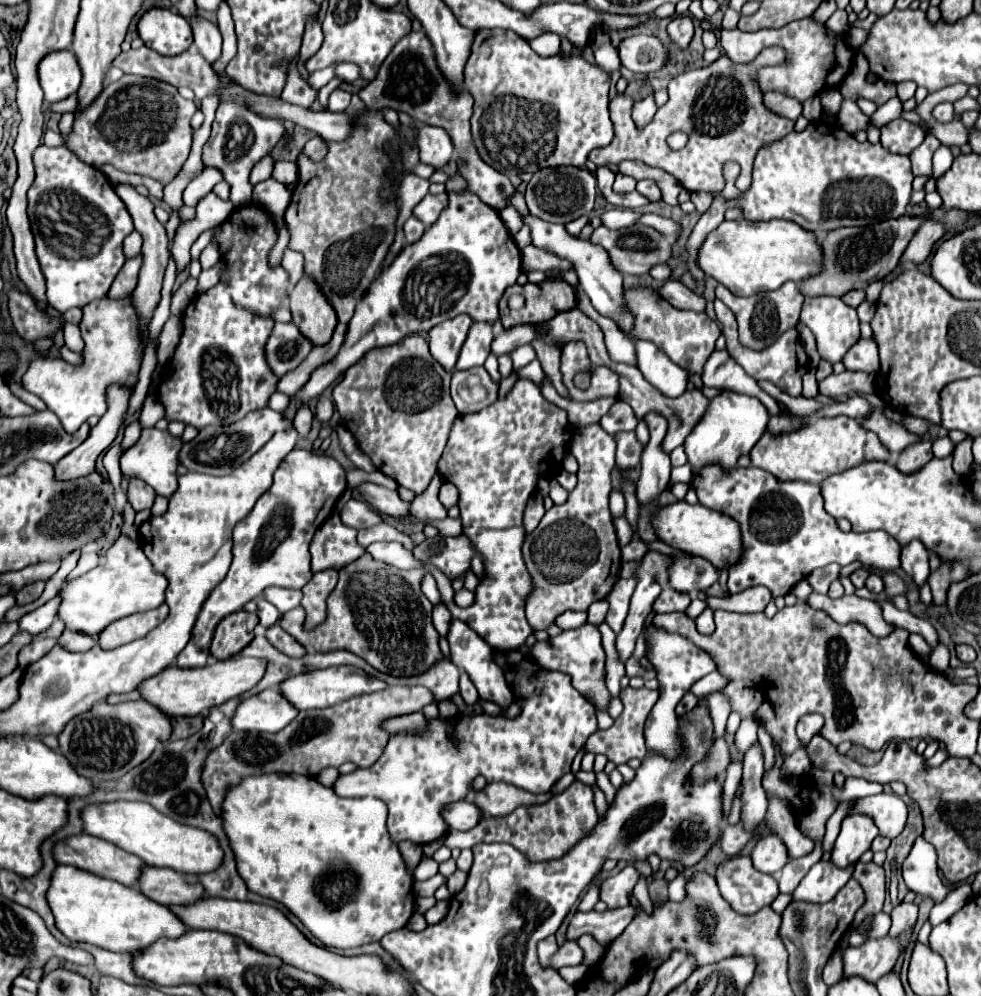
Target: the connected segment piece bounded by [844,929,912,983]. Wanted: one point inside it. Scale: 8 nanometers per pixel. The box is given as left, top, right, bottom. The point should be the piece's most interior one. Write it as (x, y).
(874, 958)

